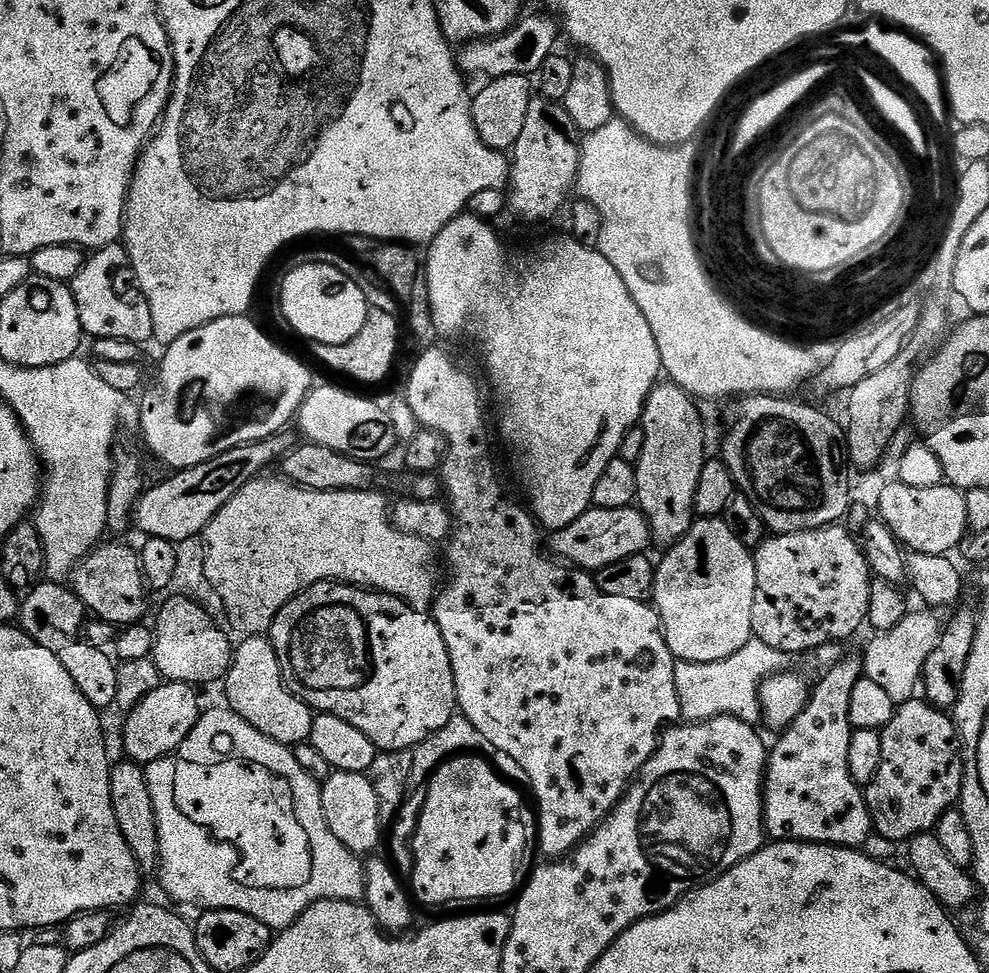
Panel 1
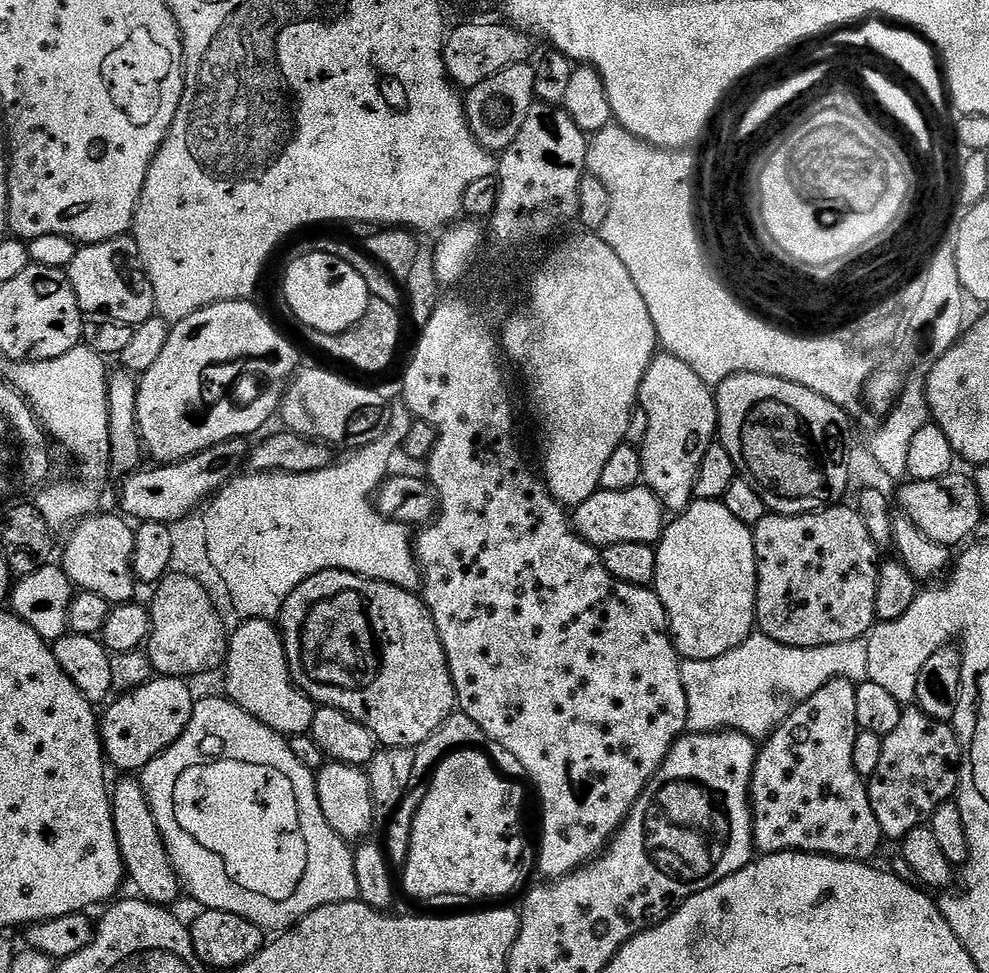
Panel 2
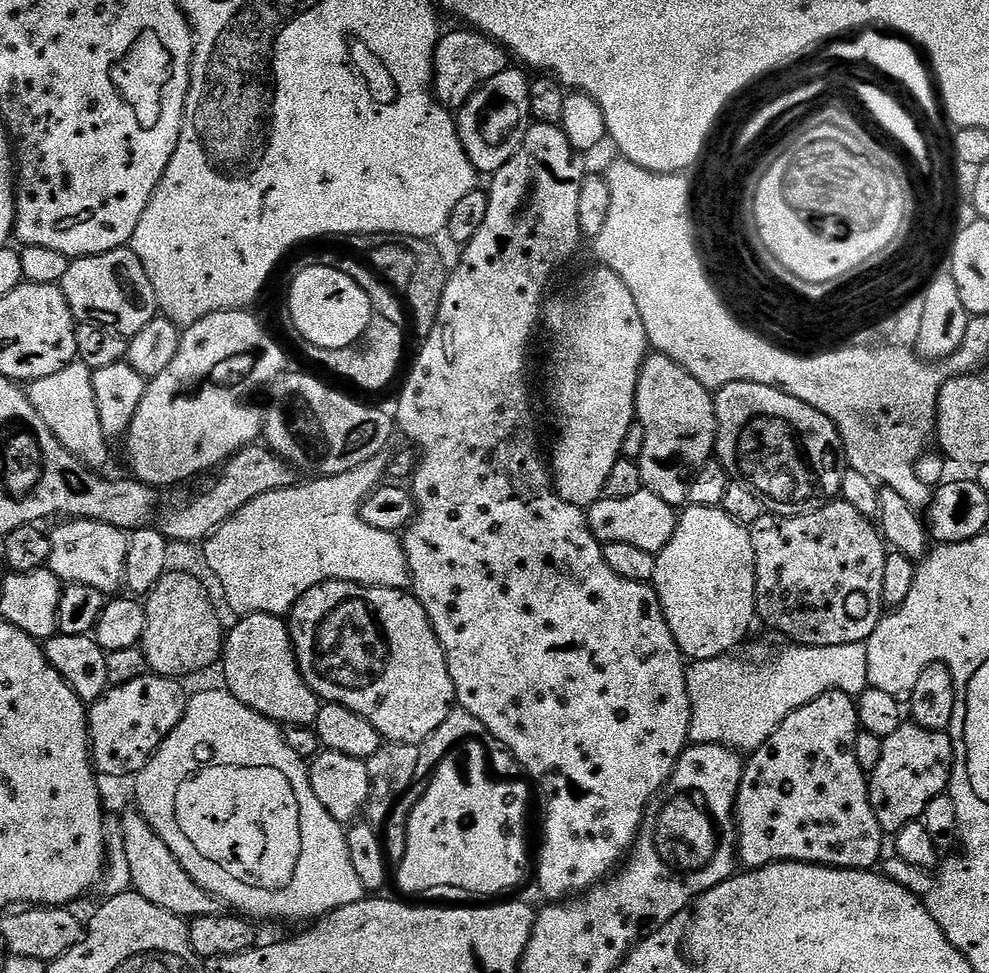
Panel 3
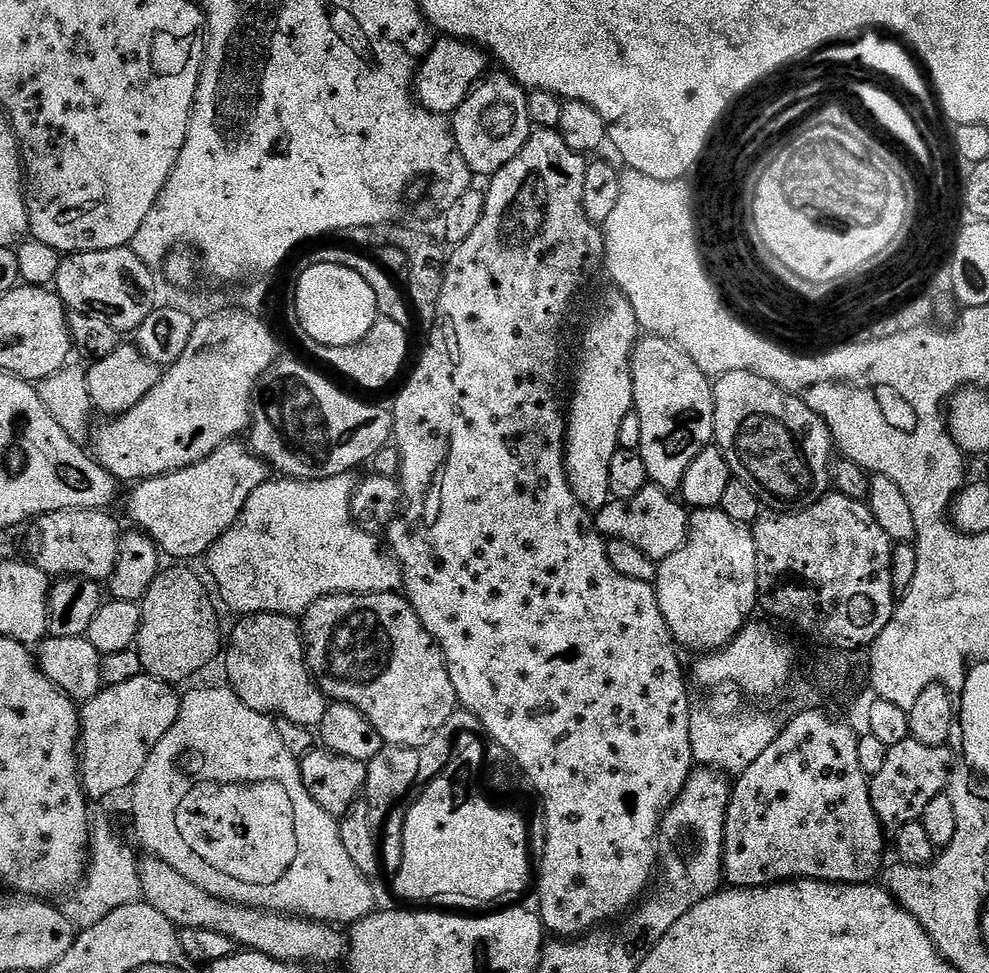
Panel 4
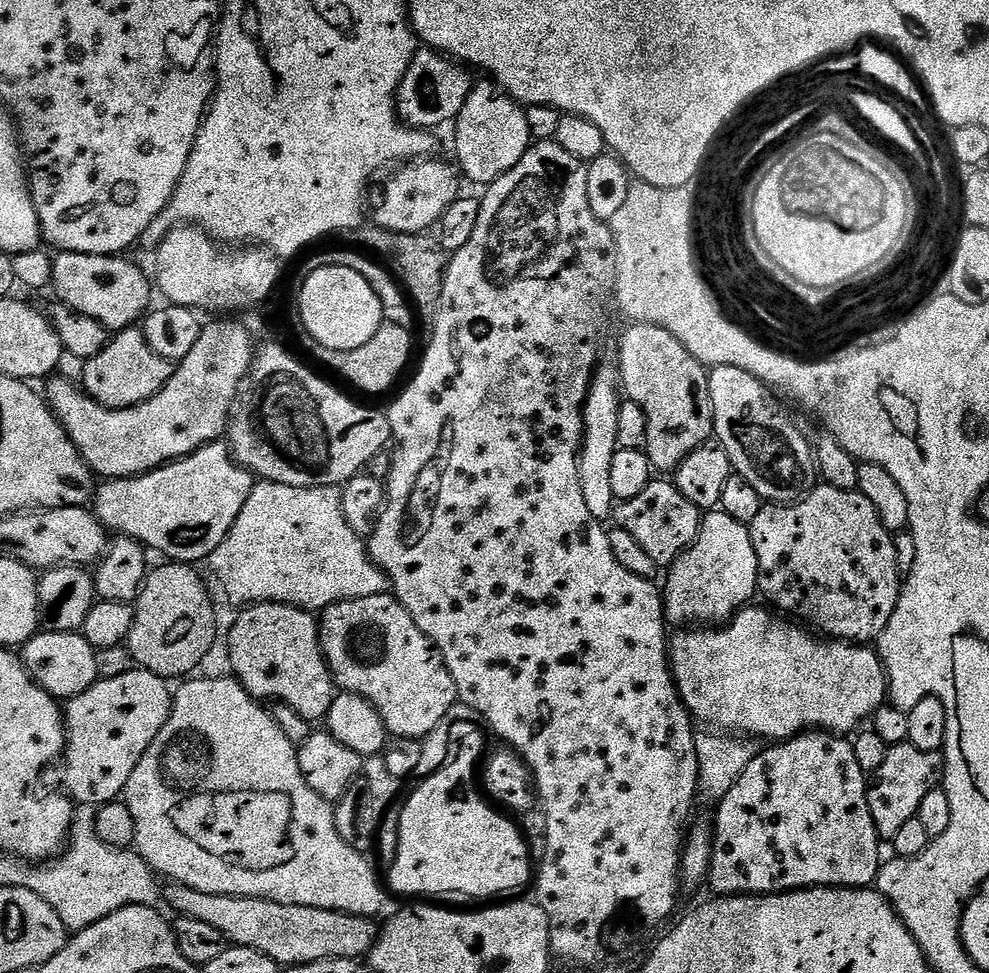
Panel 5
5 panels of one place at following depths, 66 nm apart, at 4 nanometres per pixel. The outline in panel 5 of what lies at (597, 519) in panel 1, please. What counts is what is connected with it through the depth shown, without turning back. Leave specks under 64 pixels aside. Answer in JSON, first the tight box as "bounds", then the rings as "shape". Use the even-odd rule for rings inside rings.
{"bounds":[614,478,702,566],"shape":[[[664,478],[653,479],[638,498],[623,501],[615,509],[614,524],[634,534],[635,541],[642,550],[646,550],[646,554],[650,554],[650,558],[654,558],[656,565],[670,566],[695,542],[700,532],[702,512],[694,506],[694,502],[690,502],[690,498],[677,490],[675,483],[668,481],[667,484],[660,479]]]}

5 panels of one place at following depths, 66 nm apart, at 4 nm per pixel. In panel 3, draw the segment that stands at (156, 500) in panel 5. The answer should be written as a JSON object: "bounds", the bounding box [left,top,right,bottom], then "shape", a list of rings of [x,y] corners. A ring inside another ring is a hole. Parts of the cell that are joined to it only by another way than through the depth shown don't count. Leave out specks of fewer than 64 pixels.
{"bounds":[158,442,286,545],"shape":[[[257,442],[240,448],[228,457],[223,467],[219,469],[220,477],[209,488],[204,488],[193,496],[172,496],[165,504],[163,501],[158,521],[160,532],[169,542],[181,540],[184,544],[199,545],[246,502],[263,492],[272,492],[275,488],[285,487],[284,467],[286,467],[284,457],[263,443]]]}

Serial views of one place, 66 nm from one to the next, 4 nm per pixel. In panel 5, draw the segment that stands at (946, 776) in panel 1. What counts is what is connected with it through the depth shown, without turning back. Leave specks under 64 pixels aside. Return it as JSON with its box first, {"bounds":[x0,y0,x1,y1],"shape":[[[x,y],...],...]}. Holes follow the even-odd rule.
{"bounds":[868,742,945,841],"shape":[[[907,742],[889,747],[886,762],[882,762],[868,786],[870,814],[881,841],[892,841],[903,824],[916,819],[918,806],[922,806],[930,790],[941,787],[945,771],[944,757],[940,752],[918,750],[918,746]]]}

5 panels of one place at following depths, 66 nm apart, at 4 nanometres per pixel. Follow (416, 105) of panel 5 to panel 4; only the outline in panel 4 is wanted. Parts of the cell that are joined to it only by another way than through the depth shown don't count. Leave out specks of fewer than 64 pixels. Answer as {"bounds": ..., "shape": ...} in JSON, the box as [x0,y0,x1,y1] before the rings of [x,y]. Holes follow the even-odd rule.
{"bounds":[414,38,489,118],"shape":[[[440,38],[428,49],[428,55],[420,61],[420,68],[416,72],[414,81],[414,99],[421,108],[428,112],[433,112],[435,116],[445,118],[451,117],[454,112],[459,110],[468,95],[482,80],[489,71],[488,60],[483,48],[476,47],[475,44],[469,44],[466,40],[454,40],[451,38]]]}

